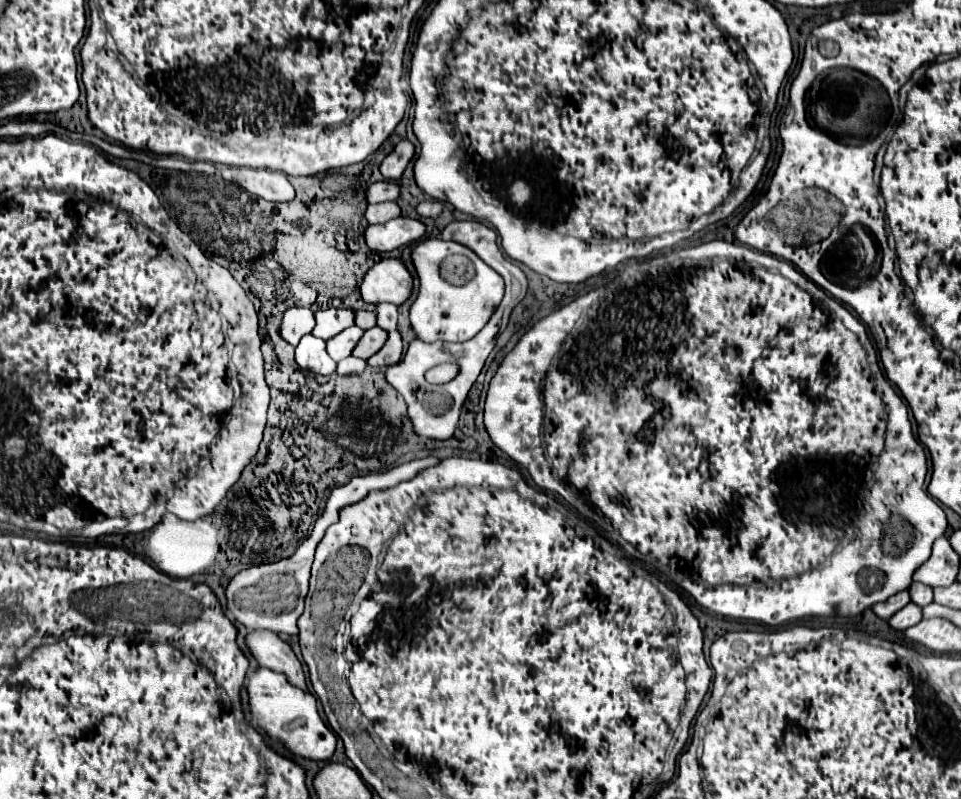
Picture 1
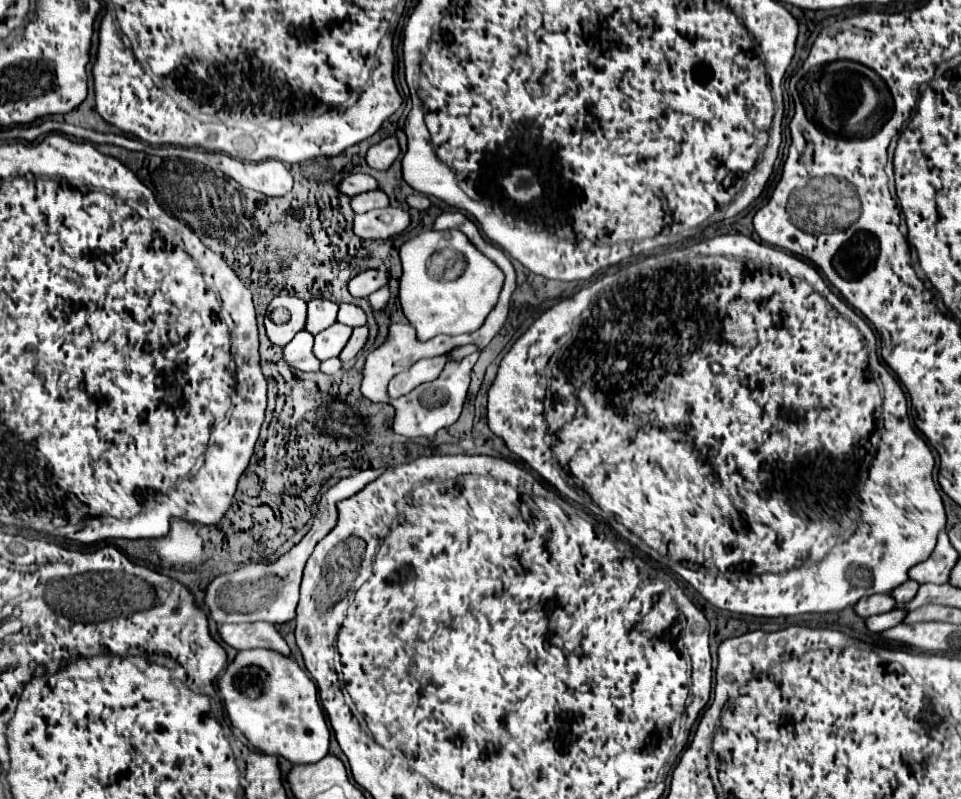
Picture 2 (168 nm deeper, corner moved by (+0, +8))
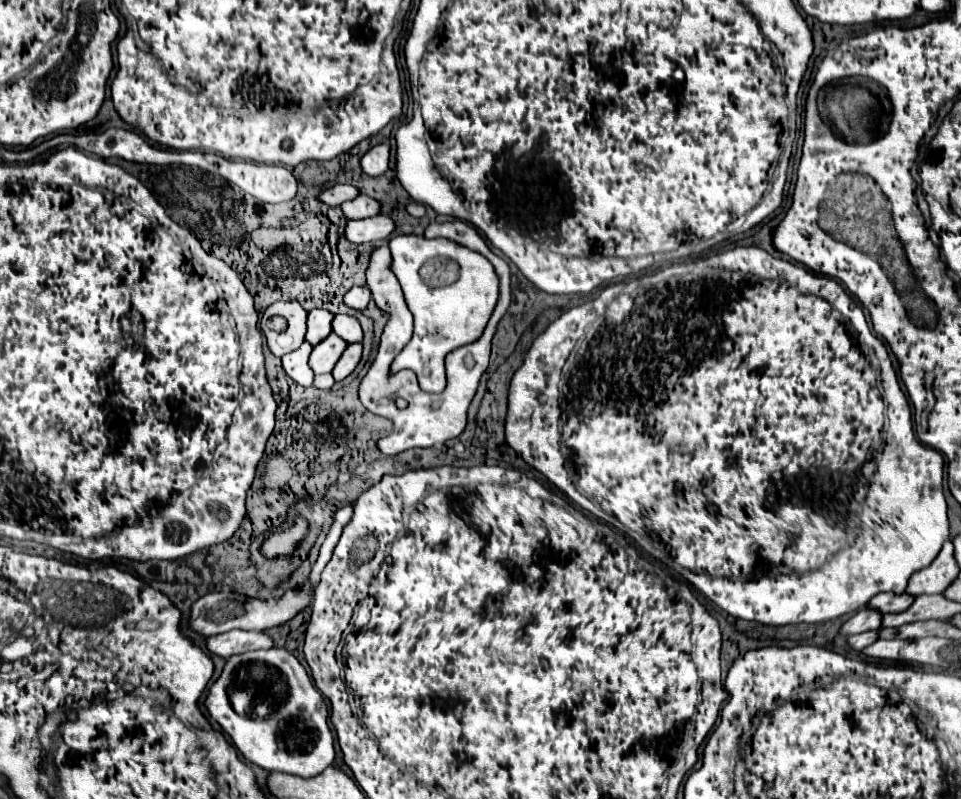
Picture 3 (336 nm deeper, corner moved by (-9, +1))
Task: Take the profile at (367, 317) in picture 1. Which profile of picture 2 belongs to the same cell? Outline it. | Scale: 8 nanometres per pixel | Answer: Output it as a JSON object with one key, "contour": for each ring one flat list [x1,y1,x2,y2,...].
{"contour":[[339,305,339,313,337,313,337,321,345,323,349,327,361,327,365,325,365,313,355,307,355,305]]}

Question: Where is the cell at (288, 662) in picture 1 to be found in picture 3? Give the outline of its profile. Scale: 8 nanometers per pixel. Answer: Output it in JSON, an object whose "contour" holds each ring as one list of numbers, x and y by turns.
{"contour":[[230,630,208,638,208,650,222,658,230,658,234,654,244,654,260,648,274,648,274,640,266,632]]}

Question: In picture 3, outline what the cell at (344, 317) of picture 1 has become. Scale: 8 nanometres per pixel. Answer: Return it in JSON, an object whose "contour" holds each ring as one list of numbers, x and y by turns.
{"contour":[[310,310,308,312,308,332,306,332,306,340,316,346,318,342,322,342,332,330,330,330,330,322,334,320,334,314,328,310]]}

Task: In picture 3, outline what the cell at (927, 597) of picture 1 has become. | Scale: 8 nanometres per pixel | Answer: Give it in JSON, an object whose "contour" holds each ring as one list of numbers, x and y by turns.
{"contour":[[878,594,876,598,870,600,868,606,880,610,882,614,886,612,902,612,910,608,910,602,914,602,912,594]]}

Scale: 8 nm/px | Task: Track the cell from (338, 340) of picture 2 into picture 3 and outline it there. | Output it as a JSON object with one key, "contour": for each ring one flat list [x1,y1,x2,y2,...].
{"contour":[[330,334,326,340,322,340,320,344,314,346,312,354,310,354,310,368,316,372,316,374,326,374,326,372,332,372,332,368,336,366,338,358,342,356,342,350,346,348,348,344,342,342,342,338,338,338,338,334]]}

